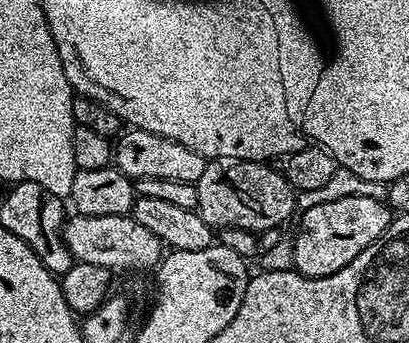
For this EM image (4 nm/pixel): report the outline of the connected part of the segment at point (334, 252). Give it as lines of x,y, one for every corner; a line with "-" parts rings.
345,194
342,198
329,198
305,210
297,235
293,238
292,269
305,278
322,278
339,272
363,248
367,248
383,234
391,221
391,211
384,201
369,194

